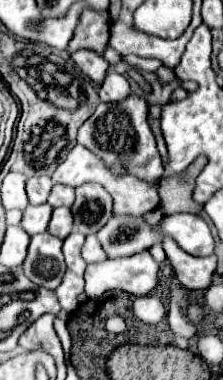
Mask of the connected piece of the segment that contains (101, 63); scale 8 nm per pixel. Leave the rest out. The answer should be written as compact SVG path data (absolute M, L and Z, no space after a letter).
M76 51L72 55L72 61L76 63L76 67L86 75L90 77L96 85L102 83L104 79L104 73L108 69L108 63L104 61L104 57L96 55L94 51Z

